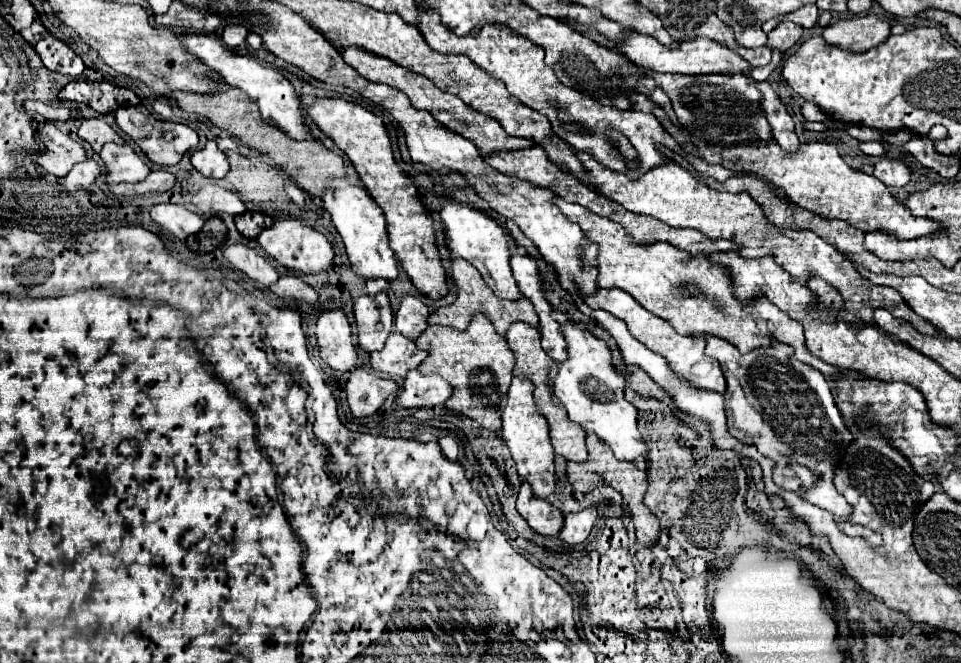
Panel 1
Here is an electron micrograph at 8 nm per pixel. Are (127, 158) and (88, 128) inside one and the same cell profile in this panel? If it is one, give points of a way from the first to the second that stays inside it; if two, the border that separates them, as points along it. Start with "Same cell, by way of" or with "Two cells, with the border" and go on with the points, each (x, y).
Two cells, with the border (99, 154), (101, 152), (101, 149), (107, 143), (126, 143)

